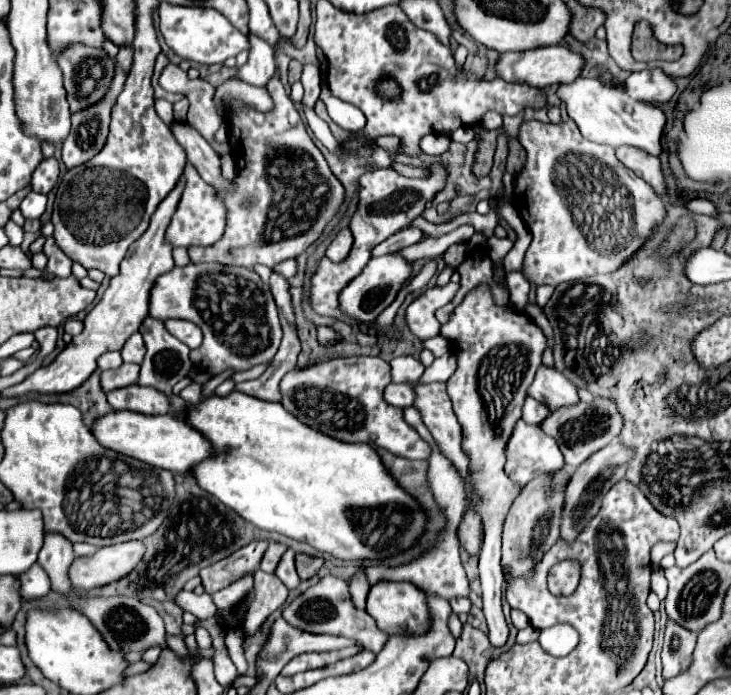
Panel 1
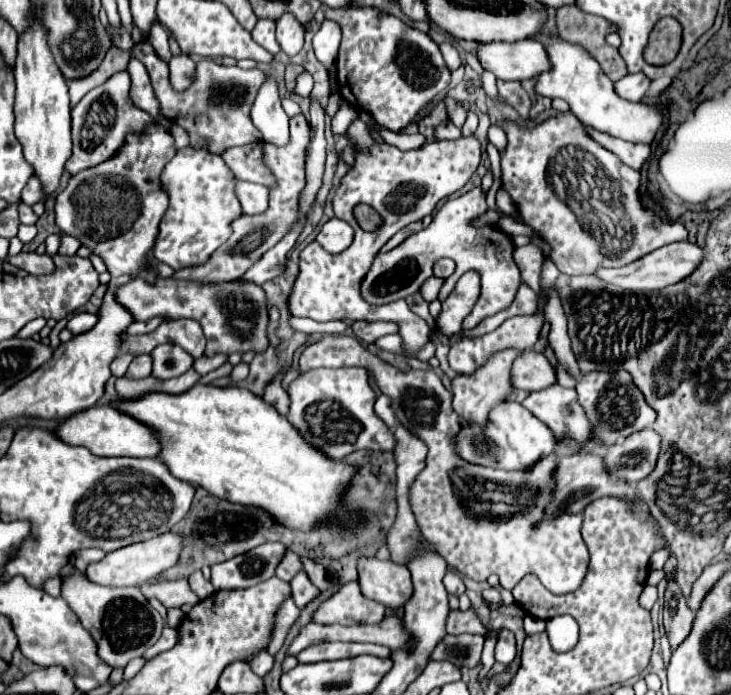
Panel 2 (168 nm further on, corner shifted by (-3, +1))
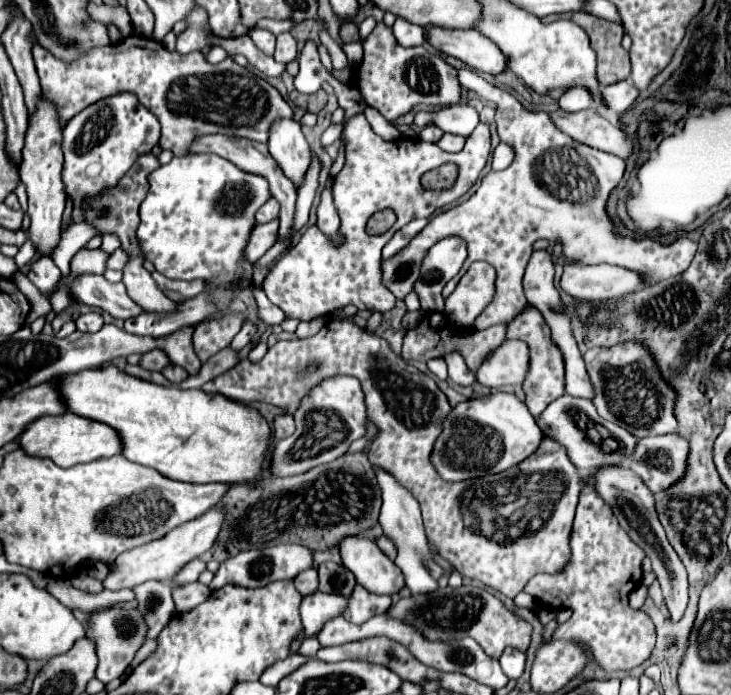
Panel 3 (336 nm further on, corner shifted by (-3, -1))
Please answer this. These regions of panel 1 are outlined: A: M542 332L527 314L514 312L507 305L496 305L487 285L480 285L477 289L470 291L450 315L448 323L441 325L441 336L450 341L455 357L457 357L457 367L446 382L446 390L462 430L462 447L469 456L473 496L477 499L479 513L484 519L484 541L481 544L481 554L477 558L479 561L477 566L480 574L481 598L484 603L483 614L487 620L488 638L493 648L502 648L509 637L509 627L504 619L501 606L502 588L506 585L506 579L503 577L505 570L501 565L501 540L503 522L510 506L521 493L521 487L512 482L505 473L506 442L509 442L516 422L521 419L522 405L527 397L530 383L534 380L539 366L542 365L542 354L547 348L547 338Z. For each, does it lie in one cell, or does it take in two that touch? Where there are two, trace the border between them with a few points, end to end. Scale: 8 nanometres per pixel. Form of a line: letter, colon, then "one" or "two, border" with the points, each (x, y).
A: one

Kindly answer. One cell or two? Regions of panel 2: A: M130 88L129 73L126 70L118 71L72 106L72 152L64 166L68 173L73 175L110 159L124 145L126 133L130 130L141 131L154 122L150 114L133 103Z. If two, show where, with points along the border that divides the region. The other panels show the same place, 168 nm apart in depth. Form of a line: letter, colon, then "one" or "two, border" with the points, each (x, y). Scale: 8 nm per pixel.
A: one

